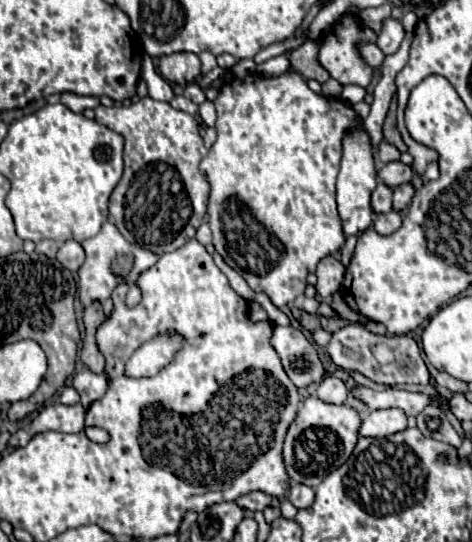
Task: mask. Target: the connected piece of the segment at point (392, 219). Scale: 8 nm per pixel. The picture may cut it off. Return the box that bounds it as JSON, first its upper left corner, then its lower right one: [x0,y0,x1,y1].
[374,210,402,236]

